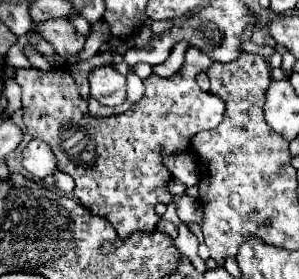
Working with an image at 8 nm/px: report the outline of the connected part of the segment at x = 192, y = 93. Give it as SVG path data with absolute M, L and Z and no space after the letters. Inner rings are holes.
M190 47L186 51L182 69L174 77L164 79L150 75L144 81L144 97L136 103L136 107L128 109L122 115L104 119L94 119L88 115L88 103L78 95L78 87L66 69L54 69L50 73L38 69L18 69L16 83L22 87L22 111L28 133L47 143L58 159L58 169L68 173L76 181L74 195L78 197L78 201L94 215L106 217L120 237L128 237L134 231L152 231L160 221L154 211L156 203L170 203L174 199L174 195L168 191L172 173L164 167L164 157L186 151L190 137L200 131L214 129L222 121L224 101L220 97L214 97L212 93L204 93L196 83L196 75L206 71L210 65L212 59L208 55L204 55L196 47ZM61 131L68 133L70 139L61 139Z

